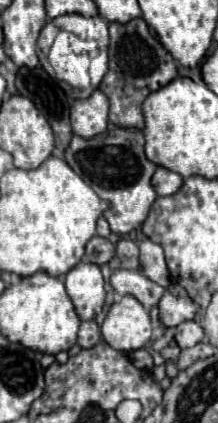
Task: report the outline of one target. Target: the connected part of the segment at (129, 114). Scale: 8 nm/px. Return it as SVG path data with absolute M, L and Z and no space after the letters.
M134 18L126 24L112 22L108 30L110 30L110 46L108 46L110 62L108 62L108 72L102 78L98 88L104 90L104 94L110 100L110 122L112 124L120 128L142 130L144 118L142 118L140 106L150 92L166 86L170 80L178 76L176 62L168 54L168 50L164 50L158 38L150 32L144 18Z

